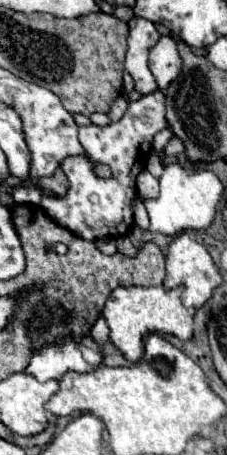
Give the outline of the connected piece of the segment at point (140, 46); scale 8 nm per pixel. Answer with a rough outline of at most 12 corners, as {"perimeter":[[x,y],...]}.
{"perimeter":[[148,19],[128,21],[126,71],[140,95],[156,91],[148,51],[160,41]]}

